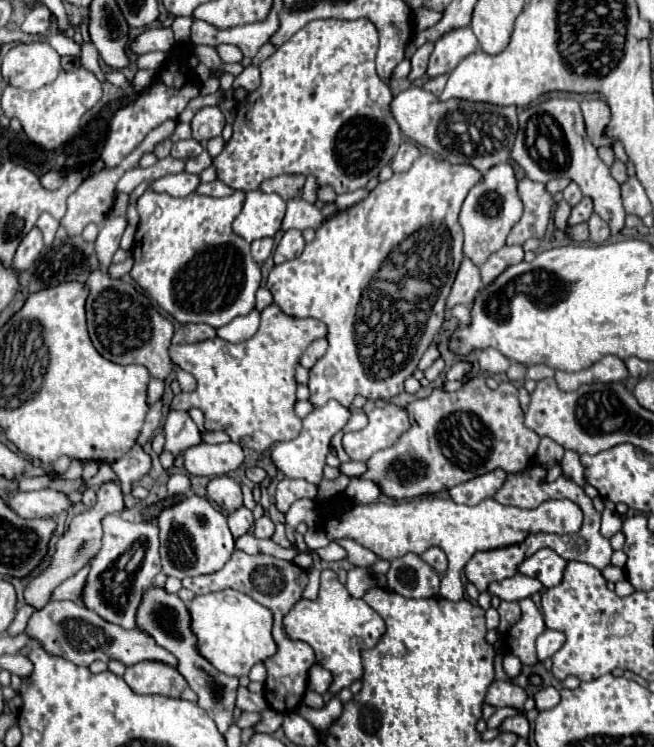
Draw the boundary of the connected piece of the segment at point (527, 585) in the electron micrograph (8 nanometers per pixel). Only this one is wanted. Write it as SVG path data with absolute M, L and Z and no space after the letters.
M515 574L511 578L505 578L501 582L493 582L489 586L489 592L495 594L497 598L501 600L523 600L523 598L529 598L537 592L543 590L543 584L535 578L529 578L529 576L523 576L523 574Z

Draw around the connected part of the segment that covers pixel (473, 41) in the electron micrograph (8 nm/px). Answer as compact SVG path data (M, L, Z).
M457 28L451 30L449 34L441 36L435 42L435 50L429 58L429 66L427 66L427 76L439 76L439 74L449 74L461 58L473 54L479 48L475 34L471 32L471 28Z

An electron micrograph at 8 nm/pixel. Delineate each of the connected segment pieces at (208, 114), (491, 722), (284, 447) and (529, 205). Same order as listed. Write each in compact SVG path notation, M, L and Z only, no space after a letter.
M219 106L201 108L201 110L195 114L195 118L191 120L193 140L197 140L199 144L207 144L211 138L221 136L223 126L225 126L225 116L221 114Z
M497 708L495 714L487 720L487 726L489 726L489 728L497 728L505 718L517 716L517 714L521 714L521 712L523 712L523 710L519 710L519 708Z
M329 400L325 406L315 408L309 416L303 418L303 428L297 438L273 446L273 450L271 450L273 464L287 478L301 478L301 480L309 480L311 484L319 484L321 476L323 476L325 458L329 454L329 440L333 438L333 434L337 434L347 424L349 416L351 416L351 412L335 400Z
M529 178L519 180L519 196L525 204L525 212L507 238L509 246L523 244L529 238L543 238L553 208L553 196L545 190L545 184Z

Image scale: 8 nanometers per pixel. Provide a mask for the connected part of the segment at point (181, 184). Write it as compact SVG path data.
M179 172L179 174L171 174L171 176L163 176L163 178L153 180L149 184L149 190L165 192L165 194L171 194L177 198L177 196L193 194L199 184L201 184L199 176L189 174L189 172Z

